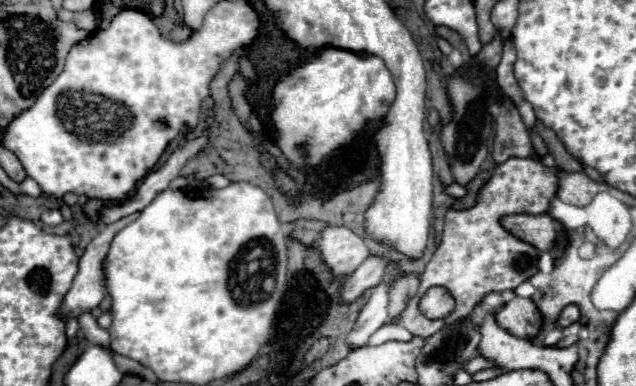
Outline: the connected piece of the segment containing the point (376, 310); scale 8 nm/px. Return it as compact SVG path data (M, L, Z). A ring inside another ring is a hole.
M379 284L373 288L371 298L363 306L353 330L347 334L349 348L361 348L367 344L369 336L387 322L387 302L389 302L389 288L387 284Z

